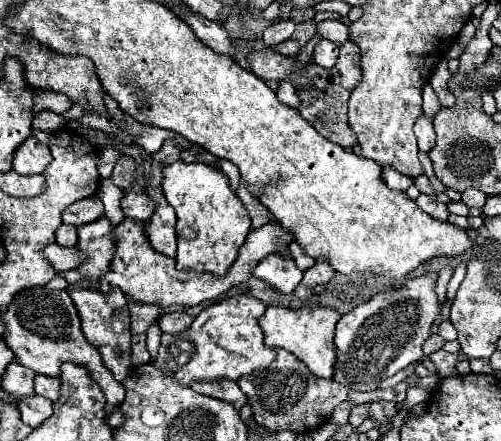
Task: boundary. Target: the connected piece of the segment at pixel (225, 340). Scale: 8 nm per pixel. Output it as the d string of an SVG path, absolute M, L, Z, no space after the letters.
M236 295L226 301L214 303L204 309L184 333L162 335L158 357L152 361L162 375L172 377L176 383L188 387L192 381L238 381L256 369L268 367L276 351L264 345L264 333L258 325L266 307L250 295Z

